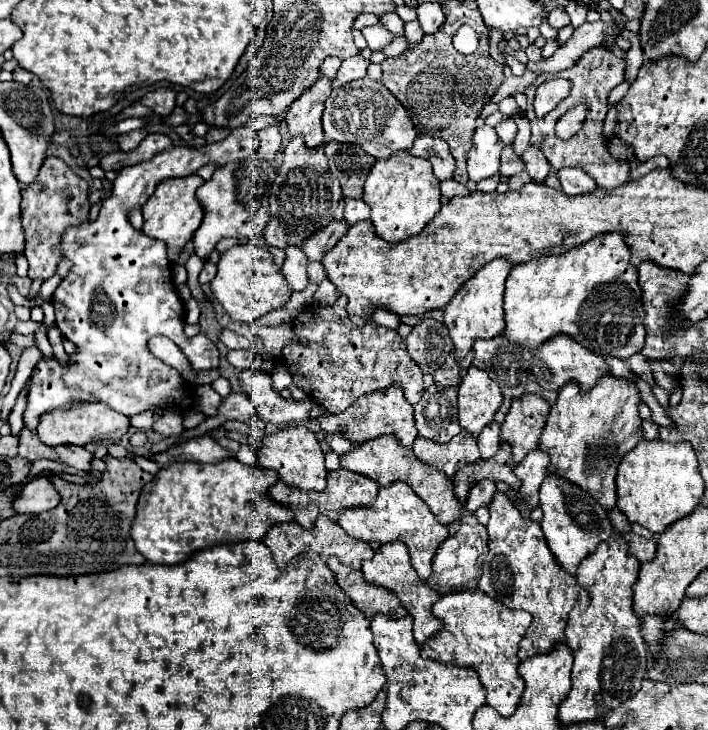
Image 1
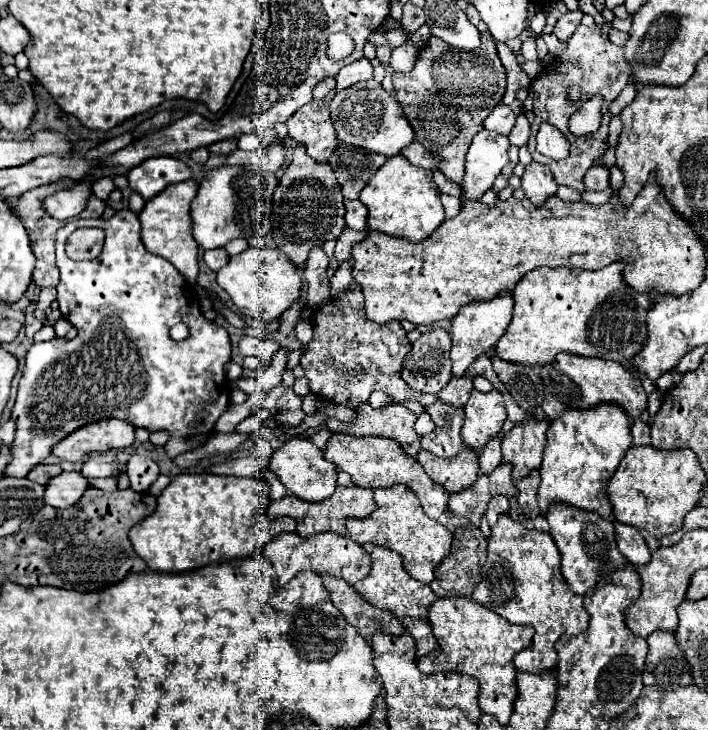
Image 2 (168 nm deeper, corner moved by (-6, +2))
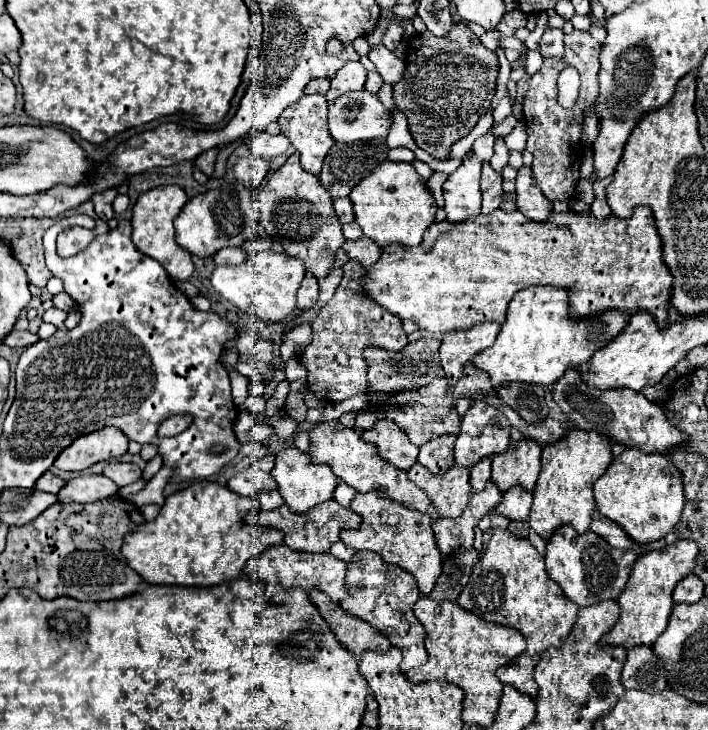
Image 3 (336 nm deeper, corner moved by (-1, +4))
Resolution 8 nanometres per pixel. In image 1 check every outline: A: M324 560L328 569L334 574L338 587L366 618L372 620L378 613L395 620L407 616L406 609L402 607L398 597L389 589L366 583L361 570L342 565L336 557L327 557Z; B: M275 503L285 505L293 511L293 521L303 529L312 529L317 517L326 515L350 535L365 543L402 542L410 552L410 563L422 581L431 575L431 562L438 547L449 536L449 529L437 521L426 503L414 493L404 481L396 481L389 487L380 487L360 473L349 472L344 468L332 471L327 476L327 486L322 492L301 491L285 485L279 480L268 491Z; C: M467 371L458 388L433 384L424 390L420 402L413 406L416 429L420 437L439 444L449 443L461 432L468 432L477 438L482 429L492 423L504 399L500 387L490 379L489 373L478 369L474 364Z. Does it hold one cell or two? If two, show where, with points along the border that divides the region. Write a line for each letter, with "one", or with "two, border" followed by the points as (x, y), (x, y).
A: one
B: two, border (379, 486), (375, 499), (371, 504), (362, 507), (345, 508), (337, 516), (337, 521)
C: two, border (457, 388), (456, 417), (459, 427), (463, 431)

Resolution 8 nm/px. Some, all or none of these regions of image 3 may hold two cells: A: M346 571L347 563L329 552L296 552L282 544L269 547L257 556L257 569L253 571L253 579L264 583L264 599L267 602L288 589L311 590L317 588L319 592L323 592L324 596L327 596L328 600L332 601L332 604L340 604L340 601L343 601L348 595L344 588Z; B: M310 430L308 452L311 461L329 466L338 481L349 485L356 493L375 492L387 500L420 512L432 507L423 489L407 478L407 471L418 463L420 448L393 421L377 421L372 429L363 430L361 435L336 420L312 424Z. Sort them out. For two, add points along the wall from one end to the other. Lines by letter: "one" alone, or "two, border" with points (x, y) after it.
A: one
B: two, border (360, 435), (360, 438), (370, 442), (375, 451), (388, 463), (406, 472)

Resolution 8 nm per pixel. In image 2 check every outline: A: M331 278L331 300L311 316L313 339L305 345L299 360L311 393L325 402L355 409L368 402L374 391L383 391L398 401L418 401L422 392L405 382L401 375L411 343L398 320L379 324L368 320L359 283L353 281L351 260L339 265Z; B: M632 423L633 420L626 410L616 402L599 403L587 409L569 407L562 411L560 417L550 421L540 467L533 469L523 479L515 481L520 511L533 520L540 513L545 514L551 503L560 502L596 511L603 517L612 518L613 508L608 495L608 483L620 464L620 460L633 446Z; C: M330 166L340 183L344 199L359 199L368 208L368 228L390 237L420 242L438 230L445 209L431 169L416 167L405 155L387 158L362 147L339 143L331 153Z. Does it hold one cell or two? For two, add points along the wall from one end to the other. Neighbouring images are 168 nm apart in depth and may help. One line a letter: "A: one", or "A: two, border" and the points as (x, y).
A: two, border (353, 281), (340, 297), (331, 299)
B: two, border (539, 468), (540, 482), (536, 495), (540, 512)
C: two, border (387, 158), (379, 169), (371, 175), (359, 193), (359, 197)

